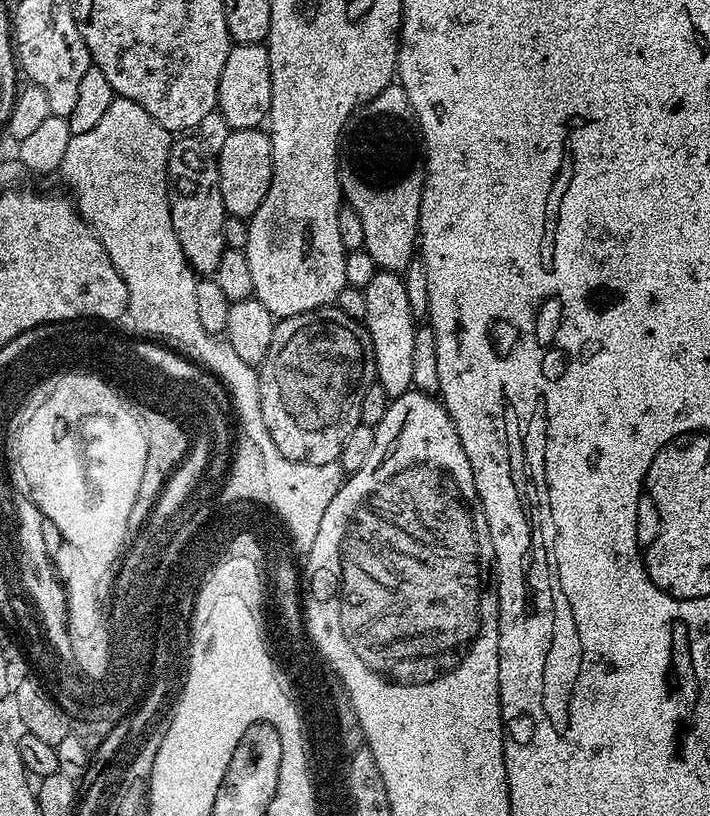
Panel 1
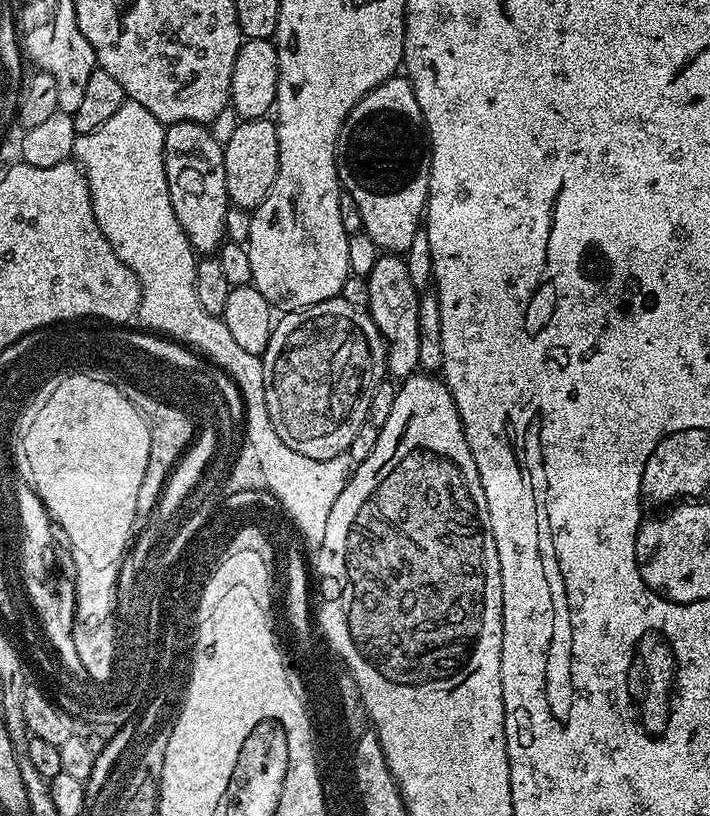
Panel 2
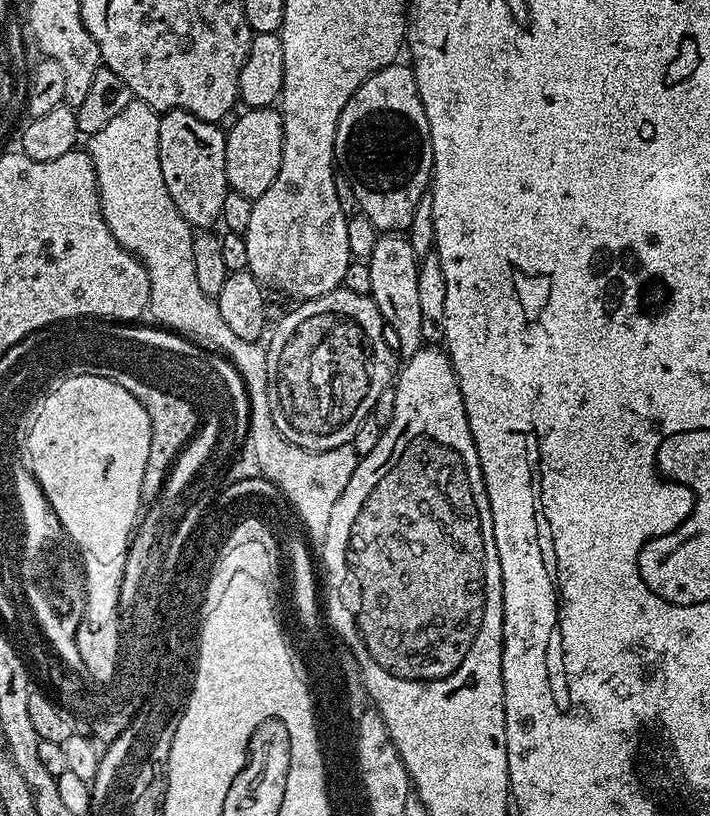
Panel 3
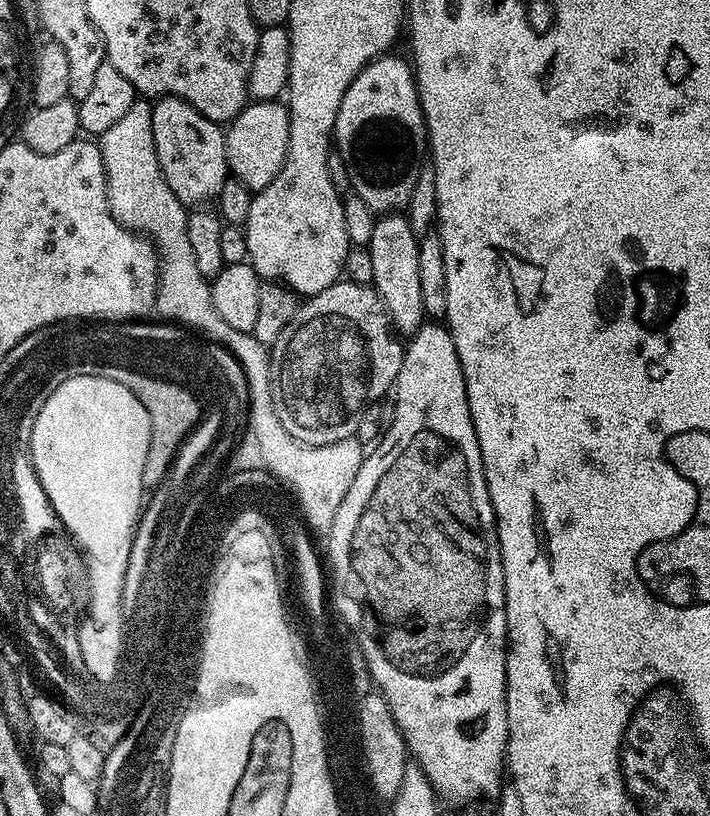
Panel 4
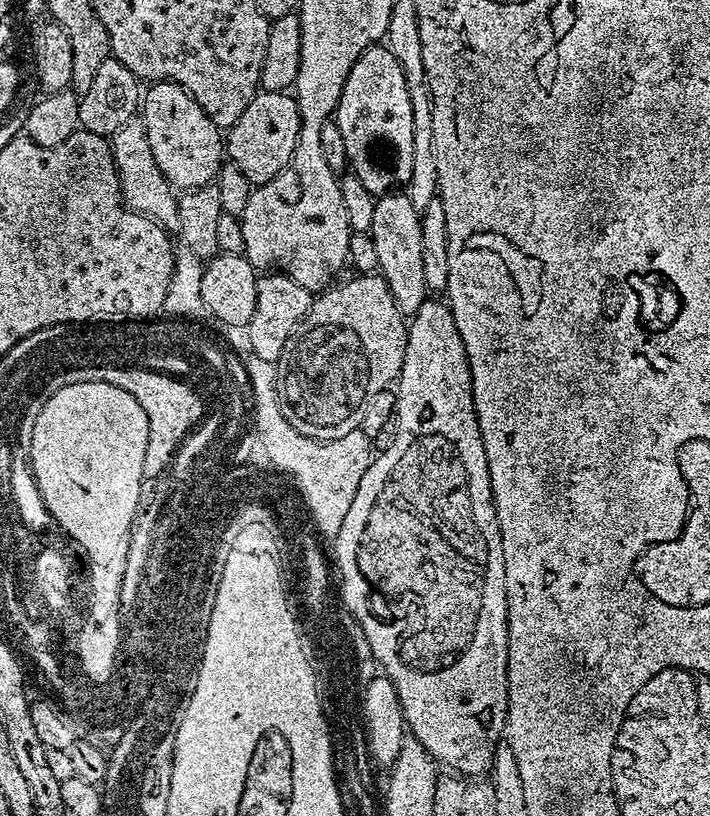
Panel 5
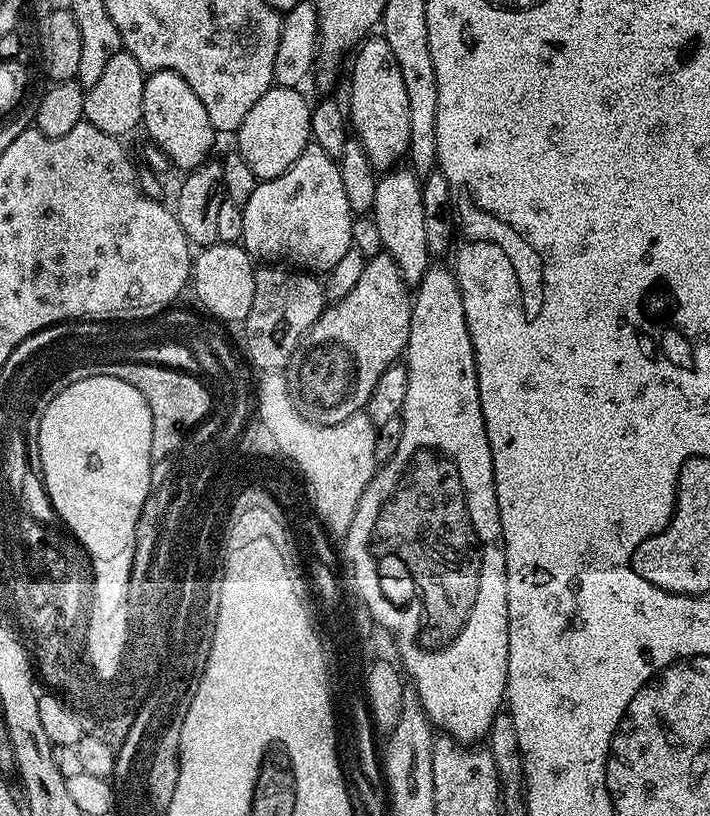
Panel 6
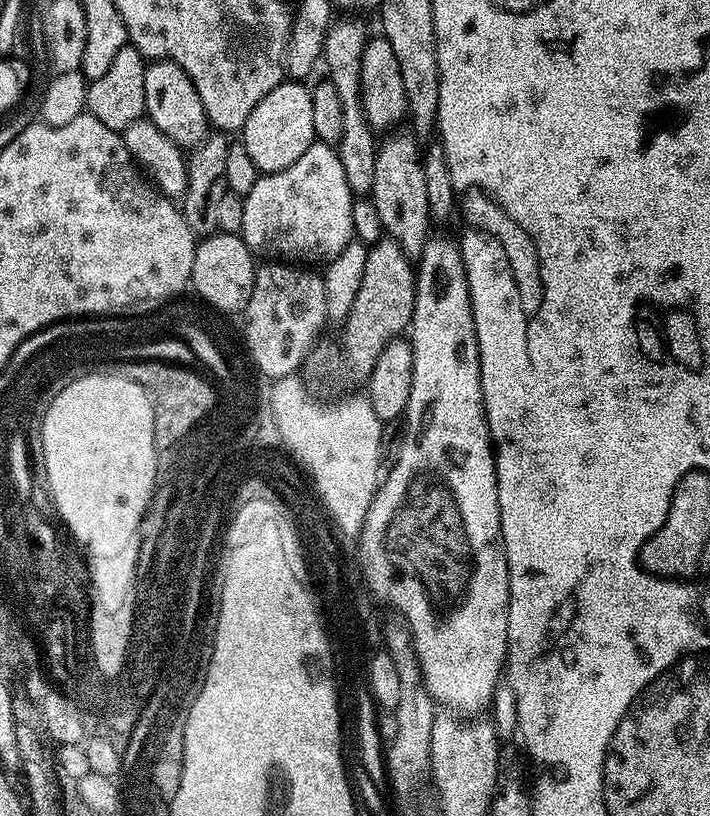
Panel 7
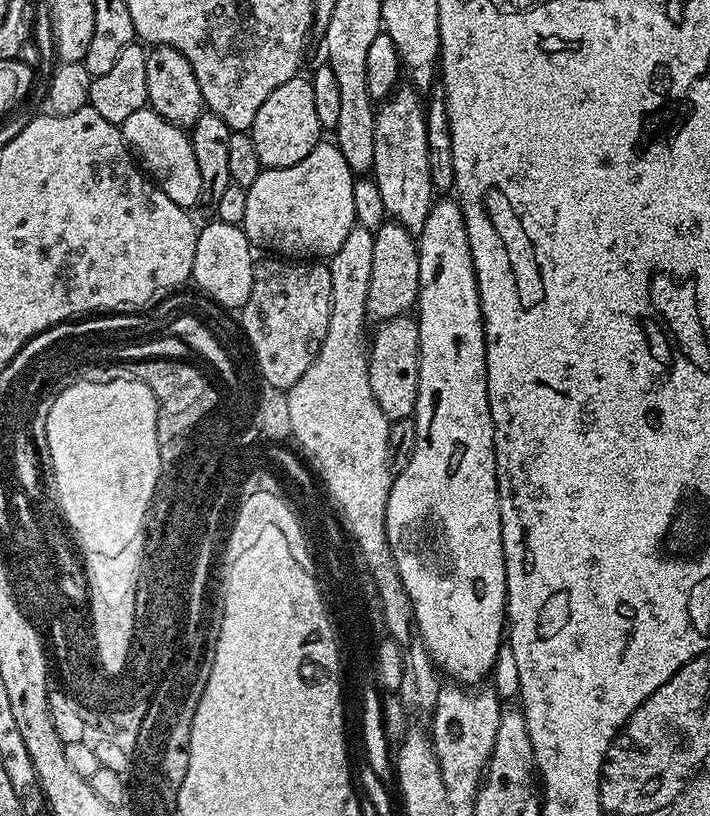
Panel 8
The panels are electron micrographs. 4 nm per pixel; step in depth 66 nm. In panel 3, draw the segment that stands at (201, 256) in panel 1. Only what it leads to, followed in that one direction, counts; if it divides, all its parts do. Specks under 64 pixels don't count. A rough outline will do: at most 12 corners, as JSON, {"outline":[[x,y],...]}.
{"outline":[[186,110],[160,117],[158,158],[196,230],[226,202],[226,132]]}

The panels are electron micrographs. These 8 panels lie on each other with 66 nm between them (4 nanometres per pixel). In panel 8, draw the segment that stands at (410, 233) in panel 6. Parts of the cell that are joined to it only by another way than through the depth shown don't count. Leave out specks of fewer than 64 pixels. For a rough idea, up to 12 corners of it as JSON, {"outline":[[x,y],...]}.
{"outline":[[381,104],[371,175],[385,213],[419,234],[434,203],[426,104]]}

